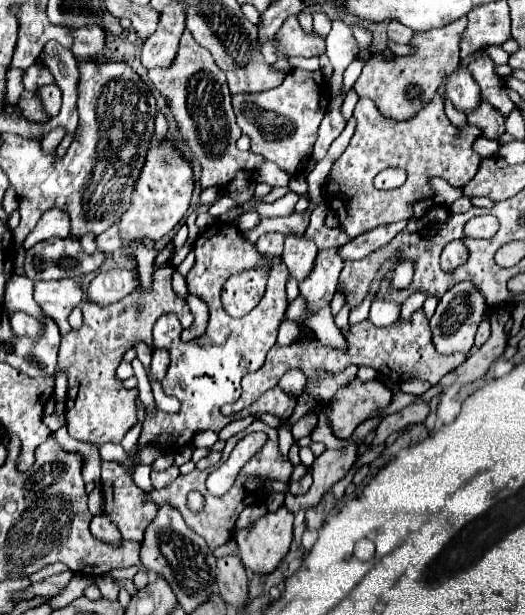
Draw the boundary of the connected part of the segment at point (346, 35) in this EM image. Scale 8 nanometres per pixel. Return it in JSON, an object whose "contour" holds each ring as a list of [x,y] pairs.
{"contour":[[[334,19],[332,23],[332,31],[326,37],[326,55],[334,67],[334,75],[328,81],[328,87],[332,93],[340,93],[342,89],[342,73],[346,71],[346,67],[354,61],[356,55],[356,41],[352,35],[352,29],[348,29],[348,25],[342,19]]]}

